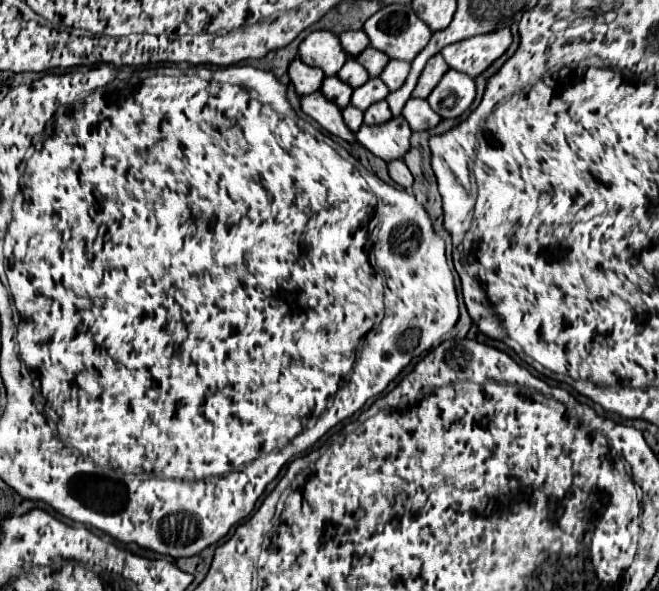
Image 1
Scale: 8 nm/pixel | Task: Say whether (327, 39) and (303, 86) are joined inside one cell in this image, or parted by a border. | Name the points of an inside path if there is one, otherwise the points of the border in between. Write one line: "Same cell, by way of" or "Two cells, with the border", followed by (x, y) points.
Two cells, with the border (299, 57), (302, 60), (304, 60), (304, 62), (307, 65), (310, 65), (311, 67), (320, 67), (326, 76)

